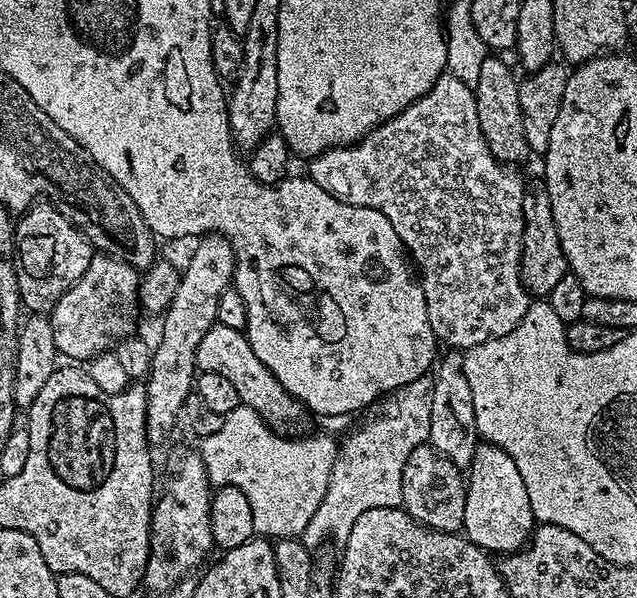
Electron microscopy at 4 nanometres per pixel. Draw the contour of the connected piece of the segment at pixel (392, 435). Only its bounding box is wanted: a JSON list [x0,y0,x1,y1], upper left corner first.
[305,375,432,546]

